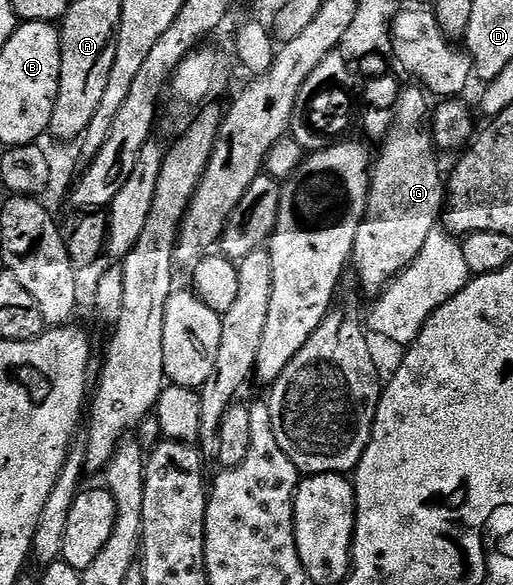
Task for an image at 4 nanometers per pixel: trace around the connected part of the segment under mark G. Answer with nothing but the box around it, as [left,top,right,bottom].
[353,87,445,294]

